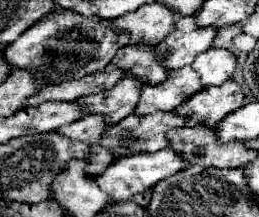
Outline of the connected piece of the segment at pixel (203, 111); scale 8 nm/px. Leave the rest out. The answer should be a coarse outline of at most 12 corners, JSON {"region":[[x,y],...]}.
{"region":[[237,81],[205,87],[177,107],[187,125],[215,127],[243,107]]}

